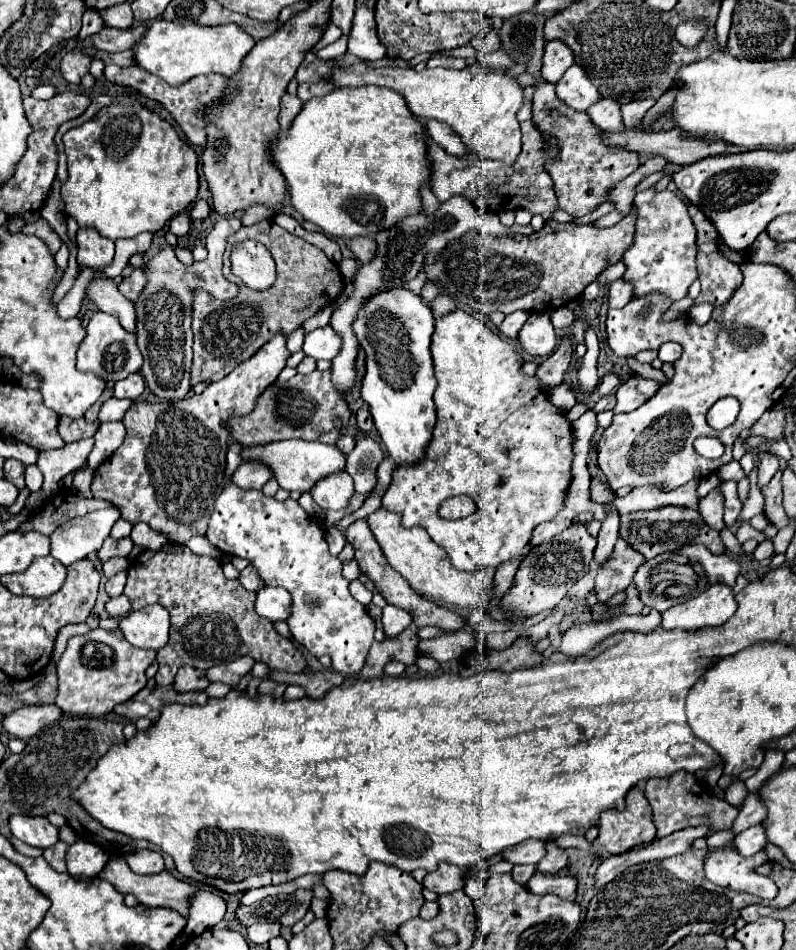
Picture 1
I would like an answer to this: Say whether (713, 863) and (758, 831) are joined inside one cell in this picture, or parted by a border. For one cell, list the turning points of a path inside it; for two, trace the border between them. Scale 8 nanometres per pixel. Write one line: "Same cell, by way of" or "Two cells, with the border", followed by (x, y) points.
Two cells, with the border (733, 845), (736, 845), (736, 848), (740, 851), (740, 854), (742, 854), (742, 856), (745, 857), (753, 856), (754, 854), (765, 851)

